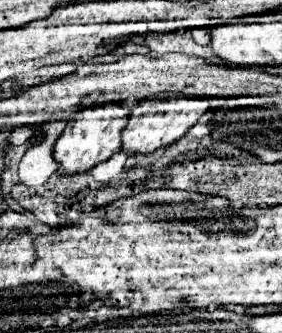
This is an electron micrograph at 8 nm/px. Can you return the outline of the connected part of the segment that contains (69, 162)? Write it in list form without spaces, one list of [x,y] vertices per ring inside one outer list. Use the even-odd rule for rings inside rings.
[[[111,119],[109,121],[76,121],[68,123],[62,135],[54,145],[54,159],[60,163],[64,173],[80,173],[88,171],[94,165],[108,161],[114,153],[122,149],[120,131],[127,125],[127,119]]]

